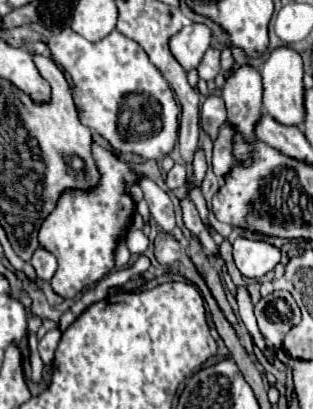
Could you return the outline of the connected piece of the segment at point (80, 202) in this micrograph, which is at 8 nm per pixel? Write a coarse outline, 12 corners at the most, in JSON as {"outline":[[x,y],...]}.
{"outline":[[96,142],[96,186],[62,192],[38,232],[74,298],[114,270],[144,176]]}

